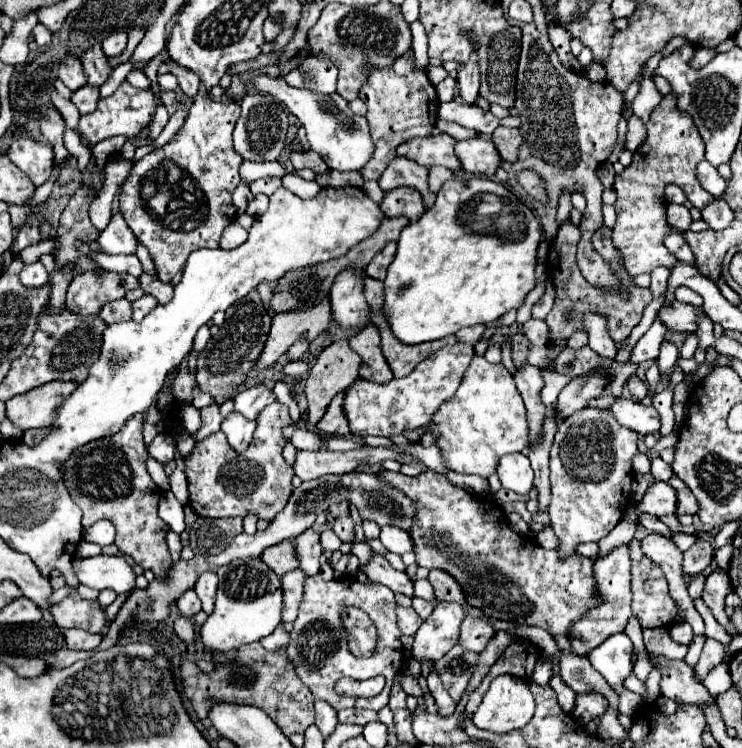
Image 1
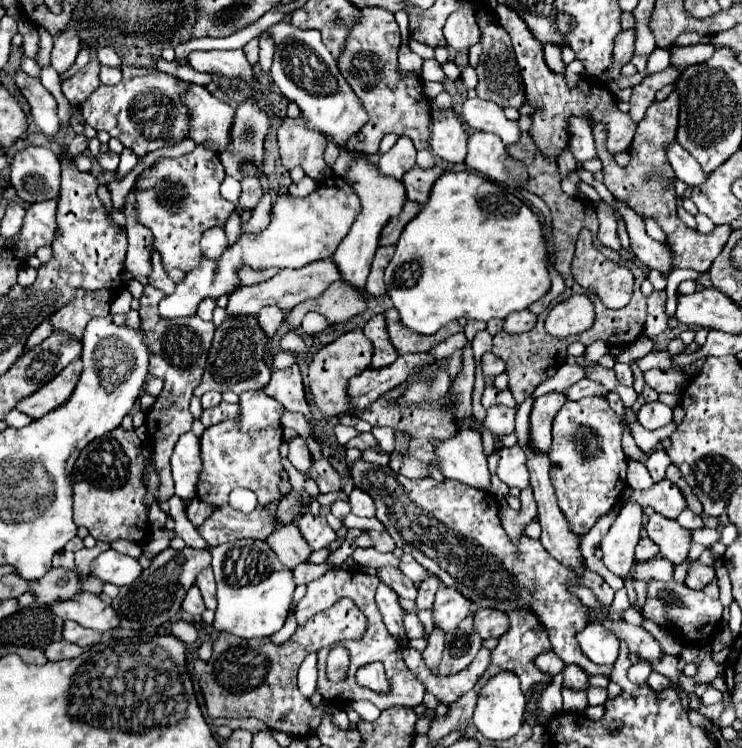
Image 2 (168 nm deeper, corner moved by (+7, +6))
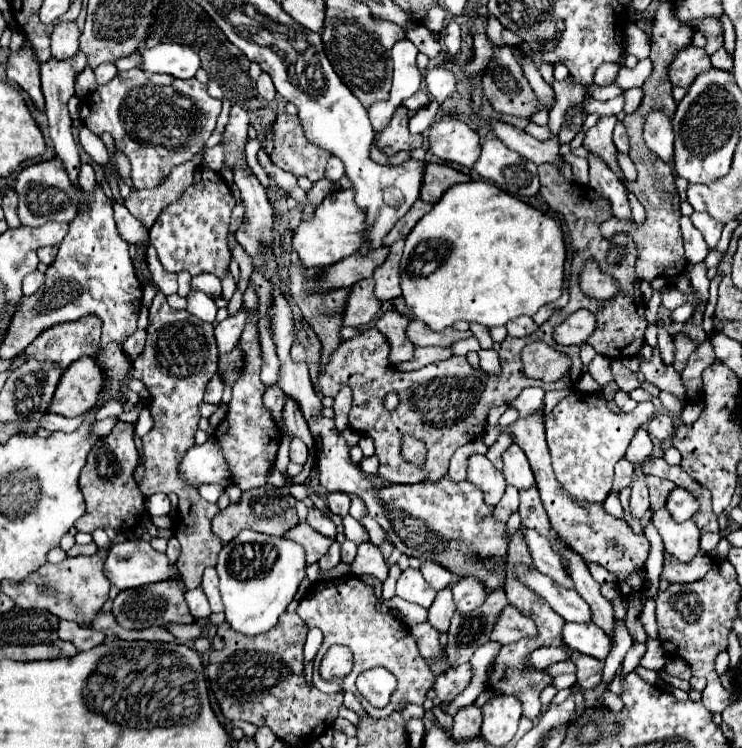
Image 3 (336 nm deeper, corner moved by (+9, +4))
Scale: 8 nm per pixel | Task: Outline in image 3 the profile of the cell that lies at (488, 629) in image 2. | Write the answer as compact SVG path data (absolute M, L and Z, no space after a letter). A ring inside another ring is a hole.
M505 607L501 615L497 617L497 623L491 631L491 641L507 645L507 643L519 641L523 637L533 637L533 635L537 635L535 623L523 613L519 613L515 607Z

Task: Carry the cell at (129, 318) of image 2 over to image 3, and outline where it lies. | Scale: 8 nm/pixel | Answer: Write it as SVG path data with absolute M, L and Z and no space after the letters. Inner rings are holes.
M137 329L133 335L129 335L129 339L125 339L123 347L125 347L125 353L135 359L141 351L143 351L143 345L145 345L145 331L143 329Z

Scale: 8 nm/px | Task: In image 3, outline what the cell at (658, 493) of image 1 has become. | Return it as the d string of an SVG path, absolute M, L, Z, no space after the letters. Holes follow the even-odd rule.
M675 487L669 493L669 499L665 503L665 509L673 515L675 521L687 521L699 509L699 503L697 503L697 499L689 491L685 491L681 487Z

